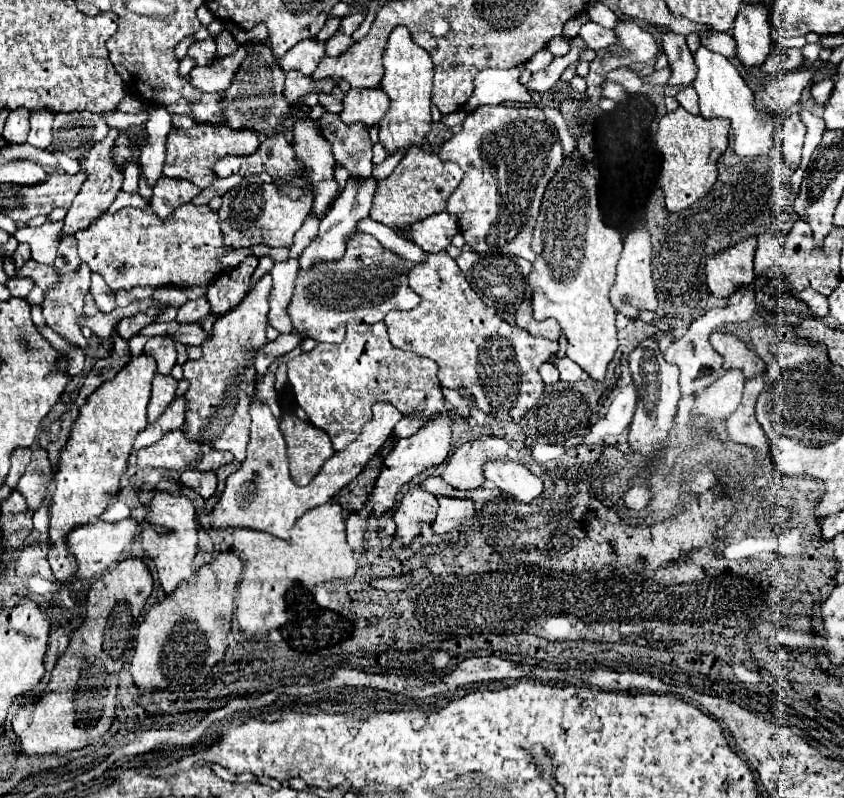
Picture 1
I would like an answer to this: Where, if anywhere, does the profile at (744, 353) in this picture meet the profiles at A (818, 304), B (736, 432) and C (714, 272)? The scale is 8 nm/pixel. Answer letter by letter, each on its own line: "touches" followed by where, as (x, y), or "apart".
A: apart
B: touches (757, 374)
C: apart

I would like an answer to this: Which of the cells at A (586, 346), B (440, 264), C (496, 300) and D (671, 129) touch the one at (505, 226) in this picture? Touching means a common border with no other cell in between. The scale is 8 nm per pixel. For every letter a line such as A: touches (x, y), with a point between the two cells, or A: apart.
A: touches (539, 209)
B: apart
C: touches (501, 254)
D: apart

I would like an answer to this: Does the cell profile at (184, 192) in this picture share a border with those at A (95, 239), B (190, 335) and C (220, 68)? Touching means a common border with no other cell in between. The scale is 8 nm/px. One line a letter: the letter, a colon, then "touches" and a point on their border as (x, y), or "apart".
A: touches (170, 213)
B: apart
C: apart

